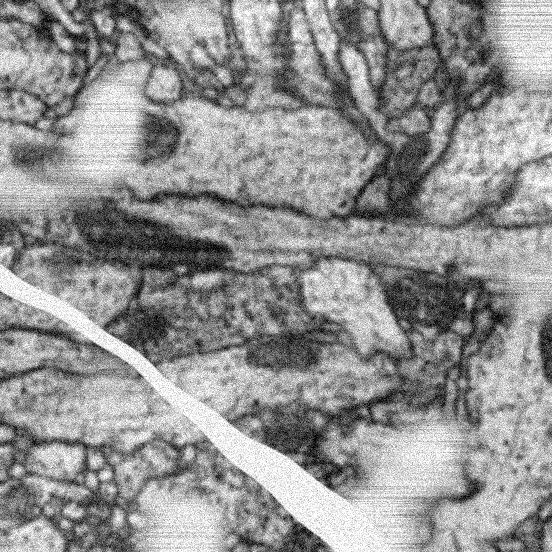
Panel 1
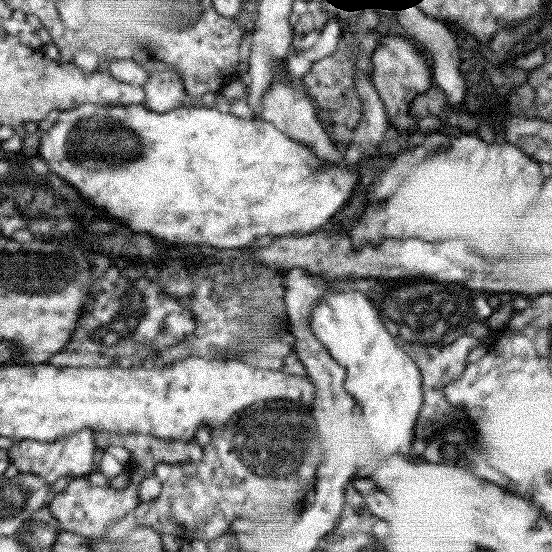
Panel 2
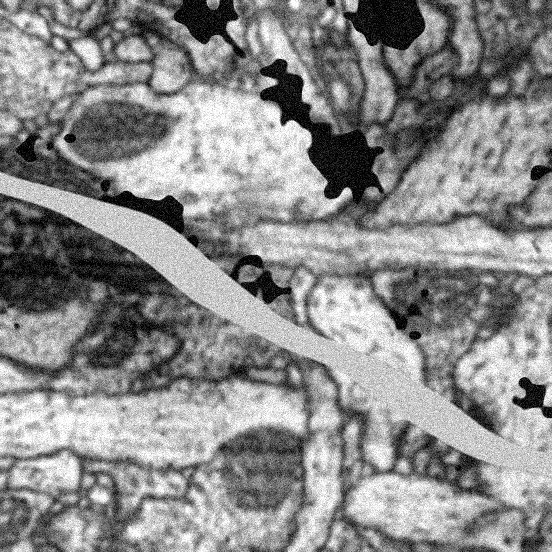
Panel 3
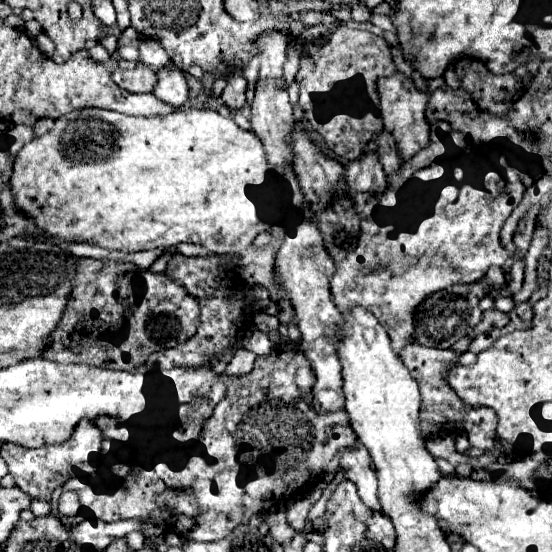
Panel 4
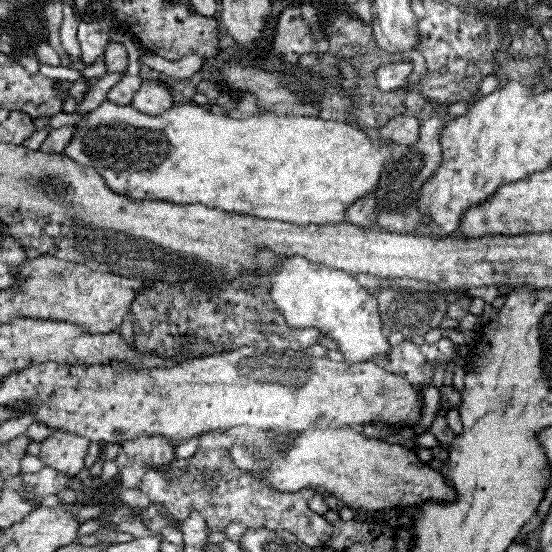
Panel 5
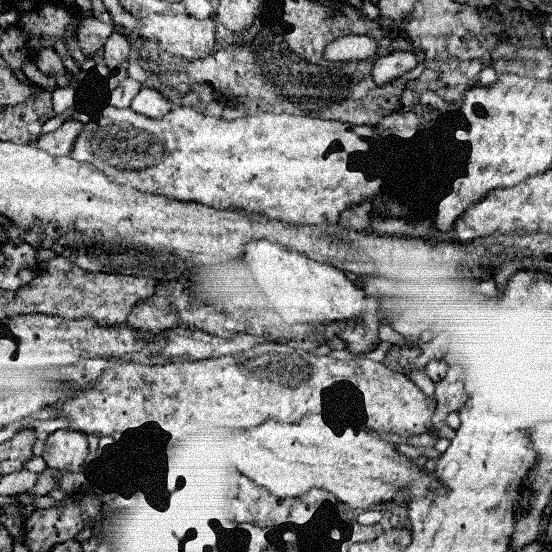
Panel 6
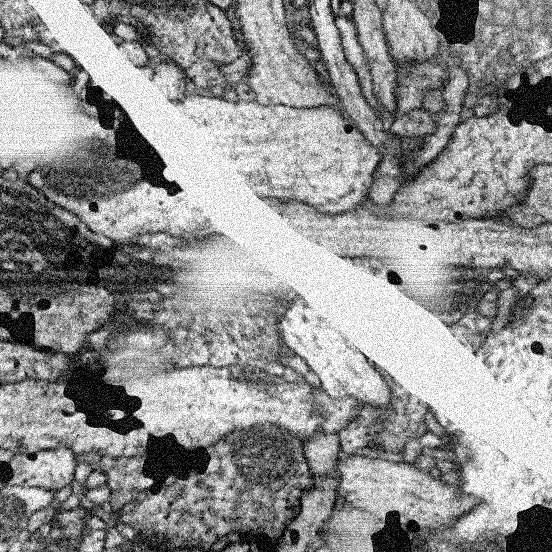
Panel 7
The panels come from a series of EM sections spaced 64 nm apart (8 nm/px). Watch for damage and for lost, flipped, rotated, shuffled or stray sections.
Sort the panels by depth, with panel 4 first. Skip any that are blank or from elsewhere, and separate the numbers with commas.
4, 2, 3, 7, 1, 5, 6

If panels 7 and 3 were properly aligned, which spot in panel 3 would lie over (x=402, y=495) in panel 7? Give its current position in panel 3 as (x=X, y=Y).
(x=401, y=508)

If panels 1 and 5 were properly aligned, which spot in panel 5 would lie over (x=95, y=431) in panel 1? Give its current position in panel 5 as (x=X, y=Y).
(x=100, y=425)

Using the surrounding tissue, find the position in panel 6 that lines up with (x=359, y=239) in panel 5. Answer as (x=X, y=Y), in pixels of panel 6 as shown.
(x=359, y=239)

